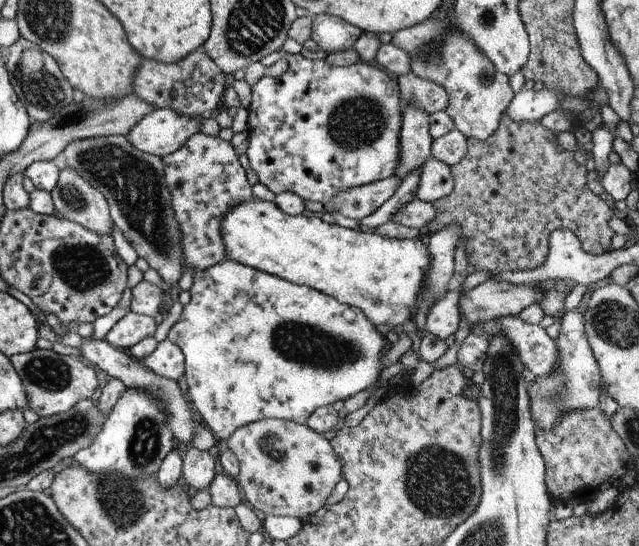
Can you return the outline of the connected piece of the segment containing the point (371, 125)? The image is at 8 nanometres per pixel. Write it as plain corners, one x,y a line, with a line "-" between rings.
279,50
273,51
263,57
259,62
263,66
270,66
276,61
286,61
286,70
276,77
262,76
251,87
251,101
248,104
246,131
248,138
248,145
246,148
245,157
249,163
249,167
254,171
257,177
257,182
261,183
272,191
274,195
280,192
292,192
297,195
302,201
316,201
316,203
323,203
330,199
332,194
350,189
353,187
360,187
370,182
378,181
382,178
389,178
393,175
396,162
399,154
399,127
401,124
401,107
399,93
395,82
395,77
380,69
375,63
354,63
349,66
333,66
323,60
308,60
301,57
299,54
289,54

